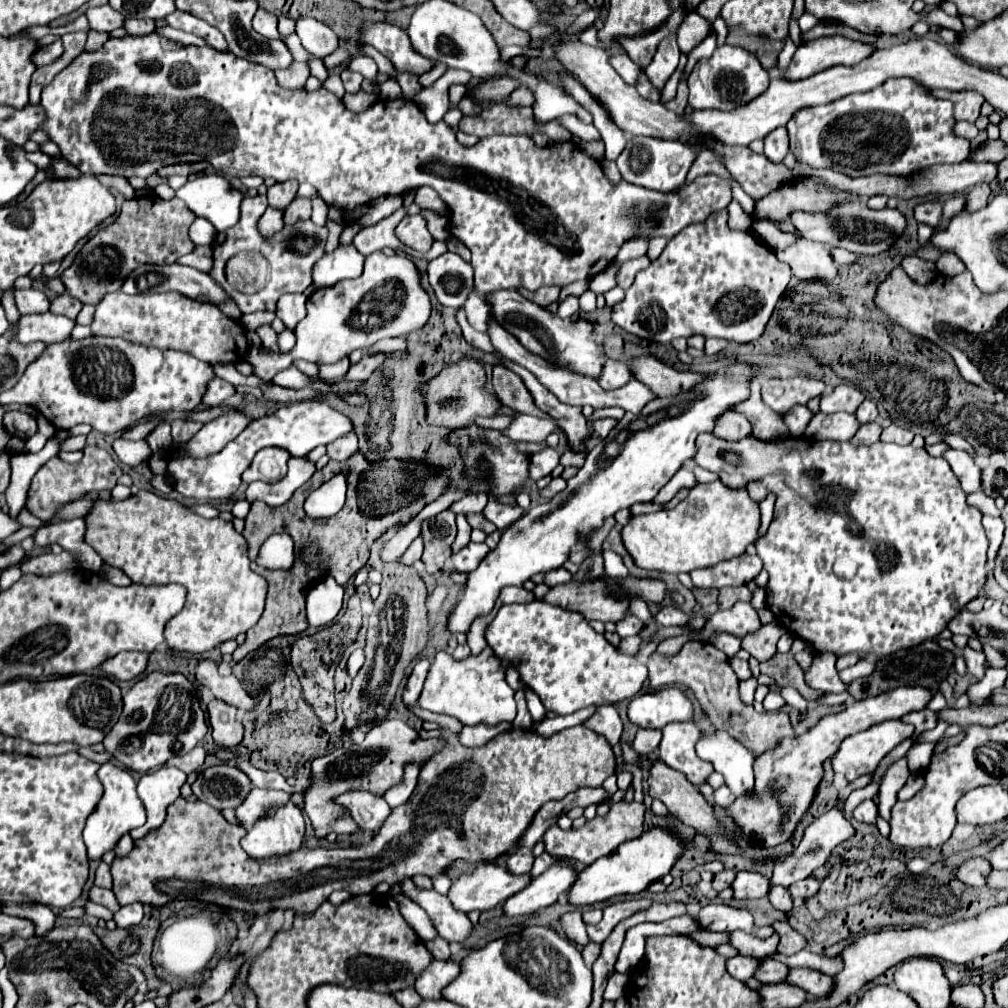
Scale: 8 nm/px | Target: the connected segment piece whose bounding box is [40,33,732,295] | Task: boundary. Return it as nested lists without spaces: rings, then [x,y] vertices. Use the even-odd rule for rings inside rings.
[[[150,33],[146,37],[118,37],[118,39],[108,39],[102,49],[98,49],[96,53],[82,53],[78,55],[66,69],[62,69],[54,81],[50,85],[44,87],[42,91],[42,101],[40,101],[42,109],[46,111],[46,121],[40,125],[42,131],[48,133],[48,139],[54,141],[60,147],[60,153],[66,161],[70,161],[76,169],[80,169],[84,175],[92,173],[92,175],[122,175],[126,179],[130,179],[132,175],[148,179],[152,173],[156,173],[160,167],[166,167],[168,163],[196,163],[206,159],[214,169],[222,171],[228,177],[246,177],[246,175],[260,175],[260,177],[274,177],[276,181],[286,181],[286,179],[298,179],[298,181],[308,181],[310,185],[314,185],[314,189],[322,195],[322,199],[340,211],[354,211],[366,203],[370,203],[372,199],[378,199],[382,195],[402,195],[404,191],[410,191],[412,187],[422,187],[422,185],[430,185],[438,191],[438,195],[442,197],[442,201],[448,205],[450,209],[450,233],[452,237],[456,237],[460,243],[464,243],[470,253],[472,253],[472,265],[474,265],[474,289],[478,293],[488,293],[488,291],[498,291],[498,289],[518,289],[518,287],[526,287],[528,291],[536,291],[544,285],[558,285],[564,287],[568,283],[574,281],[588,281],[594,275],[598,275],[600,271],[604,271],[614,257],[618,255],[622,243],[642,237],[642,239],[652,239],[652,237],[674,237],[678,231],[682,231],[686,225],[690,223],[698,223],[702,219],[706,219],[706,215],[726,209],[728,203],[732,201],[732,187],[726,179],[708,173],[702,177],[696,177],[692,183],[688,183],[688,187],[682,187],[680,191],[674,191],[670,195],[662,195],[660,191],[650,191],[646,187],[638,187],[626,181],[620,181],[618,185],[612,185],[608,181],[608,177],[604,175],[600,163],[592,157],[588,157],[578,145],[574,145],[572,141],[566,143],[552,143],[548,147],[538,147],[528,135],[492,135],[492,137],[484,137],[480,139],[476,145],[472,147],[462,147],[456,141],[454,131],[444,123],[428,123],[422,109],[414,103],[414,101],[406,101],[406,99],[396,99],[396,101],[378,101],[374,103],[370,109],[362,111],[362,113],[352,113],[344,107],[342,99],[338,99],[336,95],[328,93],[326,89],[308,93],[304,89],[282,89],[276,83],[274,71],[270,71],[268,67],[262,67],[258,63],[246,63],[246,59],[238,59],[232,53],[222,53],[222,51],[214,51],[212,47],[186,47],[174,41],[168,41],[166,37],[160,37],[158,33]],[[180,99],[192,99],[196,101],[200,107],[198,109],[208,109],[206,113],[156,113],[156,105],[158,109],[170,107],[170,103],[178,103]]]

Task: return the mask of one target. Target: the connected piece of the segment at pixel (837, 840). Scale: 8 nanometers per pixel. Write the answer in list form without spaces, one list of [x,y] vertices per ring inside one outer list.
[[[838,805],[836,809],[830,809],[826,815],[818,817],[818,819],[806,829],[804,839],[802,839],[802,843],[796,847],[796,851],[794,851],[790,857],[786,857],[782,863],[778,863],[778,865],[774,867],[772,883],[774,883],[774,885],[788,887],[790,883],[796,883],[796,881],[800,881],[800,879],[806,879],[808,875],[812,875],[814,869],[818,869],[820,865],[824,865],[824,861],[828,859],[830,851],[832,851],[836,845],[840,845],[842,841],[846,841],[846,839],[852,837],[852,835],[854,835],[854,827],[844,819],[840,805]]]

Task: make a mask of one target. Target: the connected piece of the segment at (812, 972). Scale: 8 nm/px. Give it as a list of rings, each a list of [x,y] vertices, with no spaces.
[[[790,967],[784,983],[792,987],[800,987],[806,991],[808,997],[826,997],[832,987],[832,977],[824,975],[816,969],[804,969],[804,967]]]

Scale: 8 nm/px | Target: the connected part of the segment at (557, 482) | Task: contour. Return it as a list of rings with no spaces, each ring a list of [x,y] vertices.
[[[556,477],[556,479],[552,479],[552,481],[540,491],[540,495],[546,497],[546,499],[552,499],[556,493],[562,491],[562,487],[566,487],[566,481],[564,481],[562,477]]]

